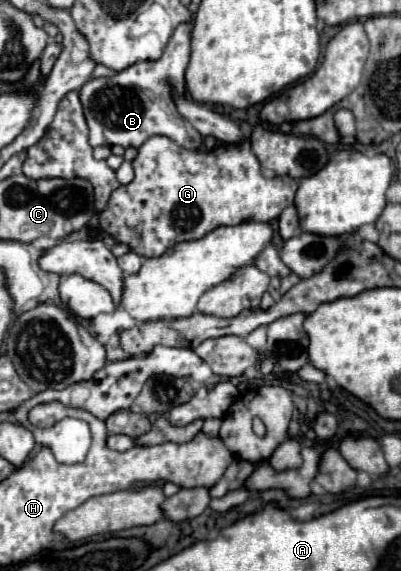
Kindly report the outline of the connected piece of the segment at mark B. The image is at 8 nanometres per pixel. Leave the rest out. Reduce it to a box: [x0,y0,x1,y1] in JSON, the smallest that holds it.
[81,67,203,149]

